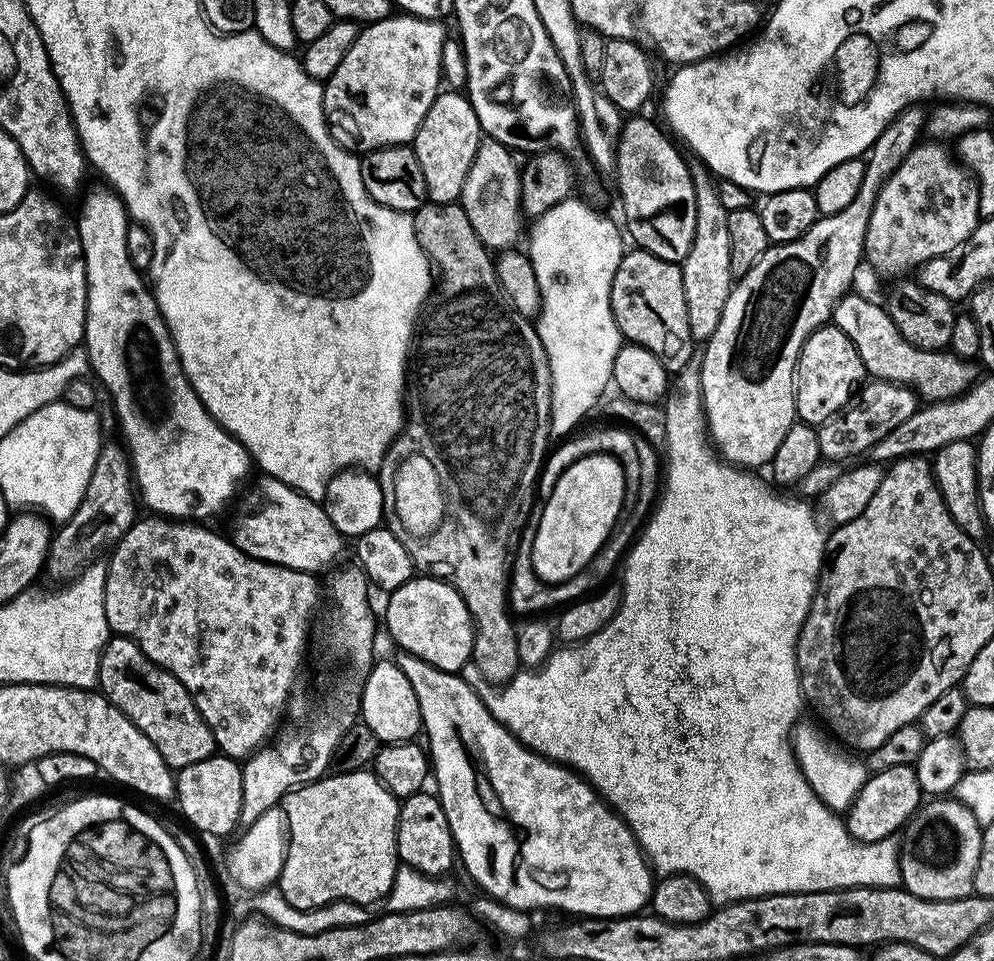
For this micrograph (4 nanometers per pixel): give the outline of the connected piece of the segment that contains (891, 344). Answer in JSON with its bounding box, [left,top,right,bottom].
[831,294,978,401]

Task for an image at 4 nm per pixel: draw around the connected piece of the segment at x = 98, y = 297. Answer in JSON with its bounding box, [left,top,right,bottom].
[75,187,250,522]

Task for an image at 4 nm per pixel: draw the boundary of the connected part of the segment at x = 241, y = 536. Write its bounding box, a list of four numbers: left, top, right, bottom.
[230,475,346,574]

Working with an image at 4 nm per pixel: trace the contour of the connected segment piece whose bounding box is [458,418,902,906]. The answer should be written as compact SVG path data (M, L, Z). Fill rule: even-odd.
M697 418L693 424L681 426L680 444L669 443L666 460L662 495L651 513L652 521L643 525L635 541L637 544L624 564L620 608L610 623L601 632L595 632L589 640L560 646L564 648L557 647L541 668L521 670L503 687L494 687L489 680L482 678L478 666L471 662L460 667L459 676L484 699L490 714L494 714L494 718L510 729L527 748L533 748L546 759L579 772L630 826L649 865L657 873L673 876L676 872L685 872L707 890L717 905L774 892L897 887L900 884L901 841L896 836L887 836L869 844L855 840L848 832L841 813L818 798L792 751L792 729L801 719L800 704L802 708L800 671L796 668L796 639L808 616L808 607L816 597L826 559L826 532L816 521L817 513L814 508L812 513L807 499L791 500L788 496L779 496L775 487L768 488L767 479L764 481L756 477L759 475L755 471L729 464L710 443L708 426L703 419Z

